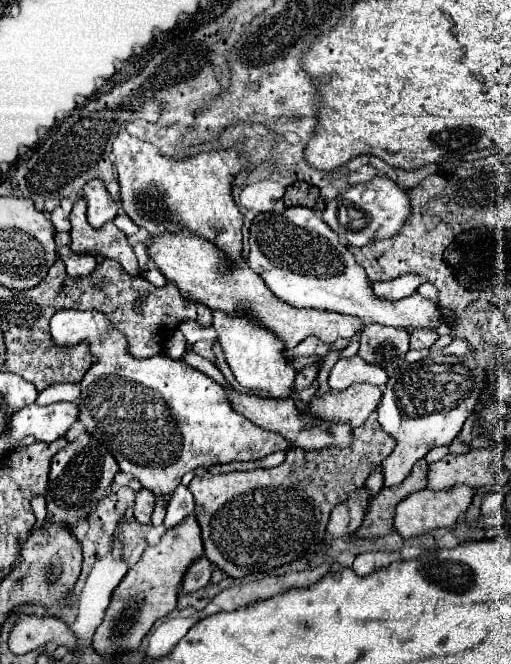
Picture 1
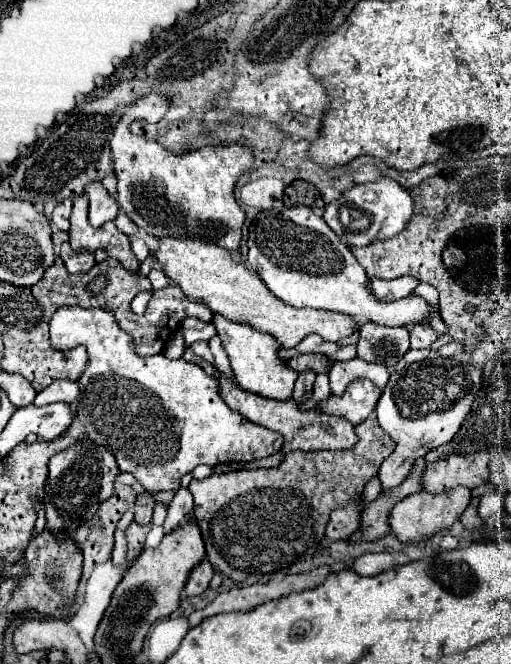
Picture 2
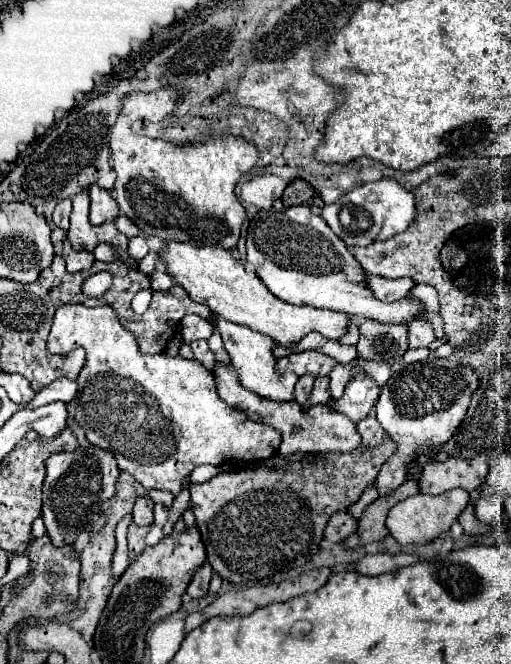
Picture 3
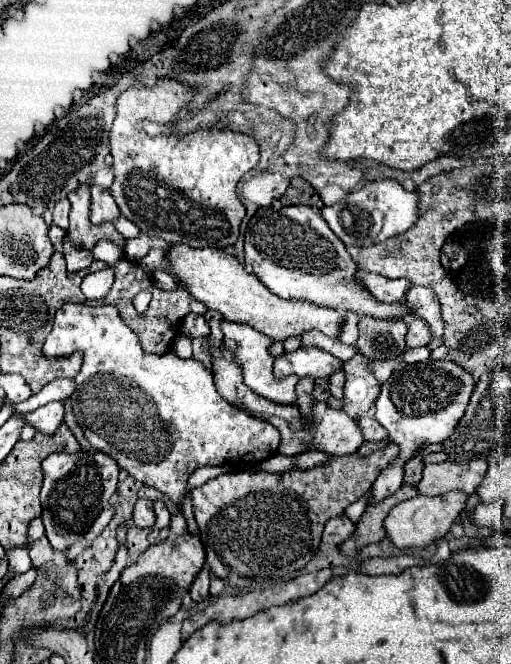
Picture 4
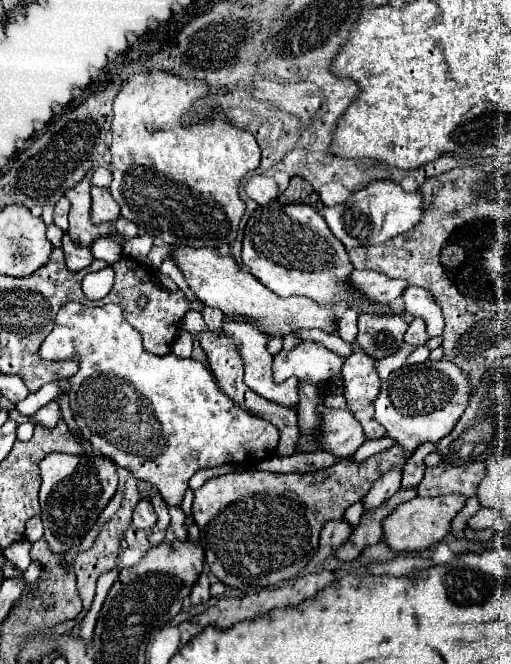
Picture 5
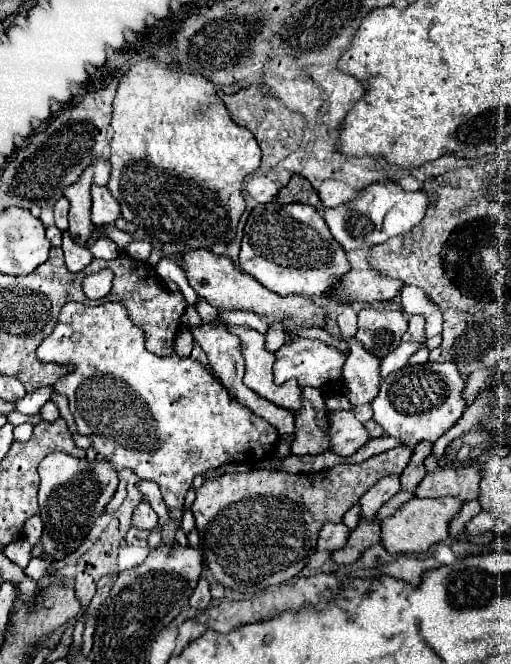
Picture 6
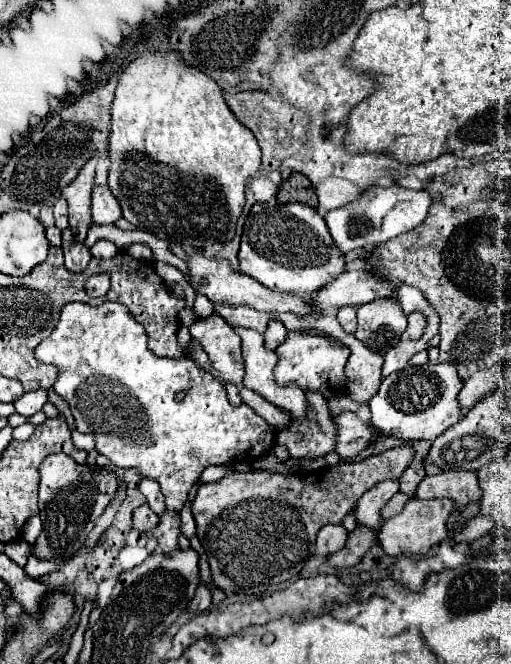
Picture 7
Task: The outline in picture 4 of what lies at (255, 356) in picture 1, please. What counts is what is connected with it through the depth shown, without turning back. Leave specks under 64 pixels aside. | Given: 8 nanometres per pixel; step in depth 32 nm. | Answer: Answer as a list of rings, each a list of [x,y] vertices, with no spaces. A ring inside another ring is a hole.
[[[222,322],[222,332],[224,332],[224,340],[226,340],[226,346],[236,354],[236,360],[240,362],[242,366],[242,372],[244,372],[244,384],[272,400],[272,402],[278,402],[278,404],[296,404],[296,382],[298,382],[298,376],[288,376],[284,378],[282,382],[276,382],[274,380],[274,374],[272,374],[272,364],[274,364],[274,356],[268,352],[268,346],[272,344],[272,338],[270,336],[264,336],[262,332],[250,328],[248,324],[236,324],[236,322]]]

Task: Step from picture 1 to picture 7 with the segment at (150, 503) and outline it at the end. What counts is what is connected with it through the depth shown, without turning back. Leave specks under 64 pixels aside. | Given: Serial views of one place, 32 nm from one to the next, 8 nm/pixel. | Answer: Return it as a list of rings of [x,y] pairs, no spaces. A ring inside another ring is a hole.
[[[146,504],[136,508],[134,512],[134,518],[132,518],[132,526],[140,532],[152,532],[152,528],[156,528],[156,520],[158,520],[158,514],[154,514]]]

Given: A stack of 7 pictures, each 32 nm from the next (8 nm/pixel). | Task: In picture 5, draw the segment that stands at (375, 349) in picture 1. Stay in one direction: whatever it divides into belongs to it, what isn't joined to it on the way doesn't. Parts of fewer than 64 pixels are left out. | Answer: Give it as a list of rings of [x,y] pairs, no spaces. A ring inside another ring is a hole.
[[[360,312],[358,316],[358,344],[372,358],[384,358],[402,344],[402,336],[408,330],[408,322],[402,314],[376,314]]]

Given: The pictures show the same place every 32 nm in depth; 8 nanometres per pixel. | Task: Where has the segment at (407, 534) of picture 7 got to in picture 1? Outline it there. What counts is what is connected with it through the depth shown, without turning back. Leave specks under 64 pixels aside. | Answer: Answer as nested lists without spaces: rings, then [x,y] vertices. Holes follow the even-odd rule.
[[[456,486],[452,490],[440,490],[440,492],[432,492],[432,490],[414,492],[412,496],[404,498],[396,506],[394,530],[400,534],[400,538],[408,540],[408,538],[418,538],[422,534],[428,534],[436,528],[452,528],[456,524],[456,520],[464,516],[466,508],[472,502],[472,496],[474,496],[474,490],[466,488],[466,486]]]

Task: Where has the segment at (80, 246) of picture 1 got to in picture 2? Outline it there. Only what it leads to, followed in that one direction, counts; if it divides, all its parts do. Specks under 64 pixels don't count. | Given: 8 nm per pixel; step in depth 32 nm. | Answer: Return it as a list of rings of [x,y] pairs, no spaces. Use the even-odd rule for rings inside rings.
[[[80,194],[74,198],[74,208],[70,214],[70,246],[76,252],[94,252],[96,248],[106,248],[108,254],[124,264],[128,270],[138,270],[138,260],[130,252],[130,240],[118,232],[113,221],[100,228],[90,226],[88,222],[88,196]]]

